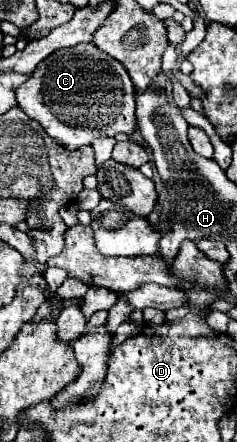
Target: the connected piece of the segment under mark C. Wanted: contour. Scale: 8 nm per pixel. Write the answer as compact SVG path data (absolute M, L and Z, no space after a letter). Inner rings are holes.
M80 43L76 47L54 51L36 67L30 79L16 89L20 109L30 119L36 119L44 127L44 131L58 141L58 145L66 145L66 149L80 149L84 145L90 145L98 137L116 137L118 133L132 135L136 131L134 97L134 83L124 65L112 59L108 53L100 51L94 43Z

